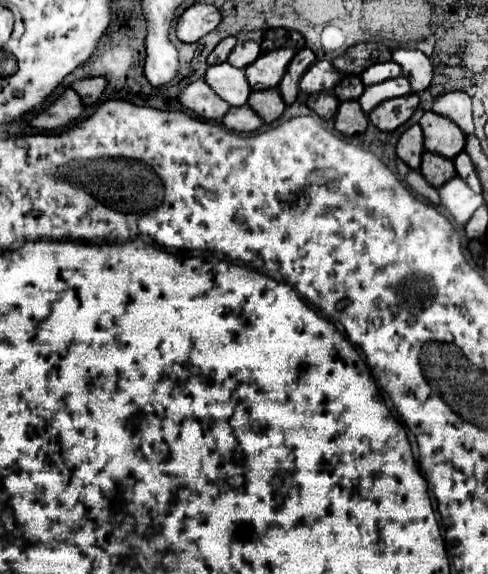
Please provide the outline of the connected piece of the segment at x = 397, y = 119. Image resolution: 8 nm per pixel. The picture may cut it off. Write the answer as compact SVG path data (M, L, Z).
M411 92L409 96L397 96L393 100L381 102L373 112L369 112L369 120L383 132L391 132L405 124L419 104L419 96Z

